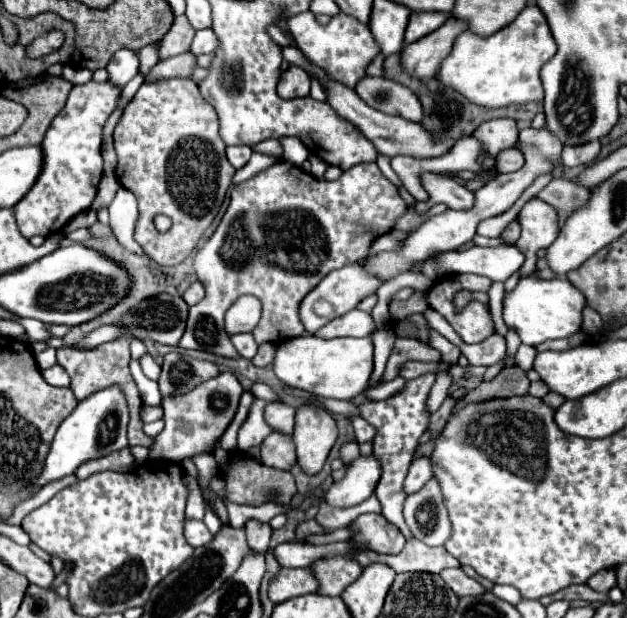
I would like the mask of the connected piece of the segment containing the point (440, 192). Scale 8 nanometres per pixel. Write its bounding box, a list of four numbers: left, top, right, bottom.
[414,173,474,214]

